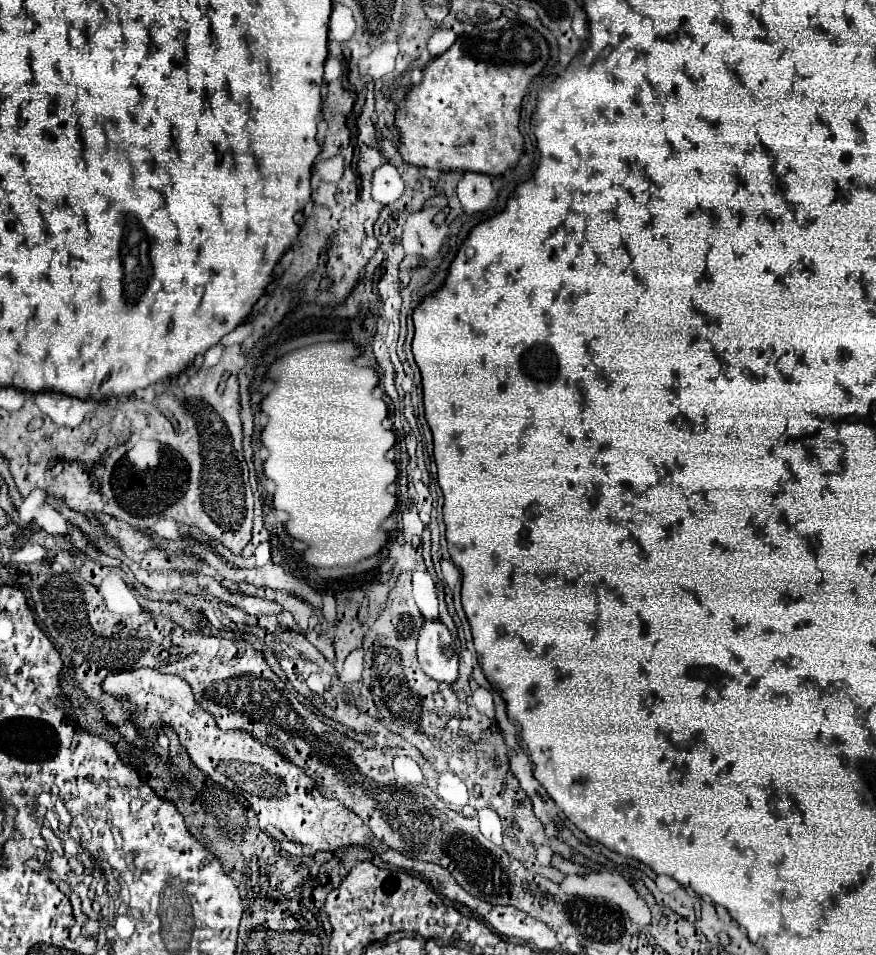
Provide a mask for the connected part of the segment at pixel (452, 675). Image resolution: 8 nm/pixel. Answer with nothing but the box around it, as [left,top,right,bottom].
[418,620,458,684]

